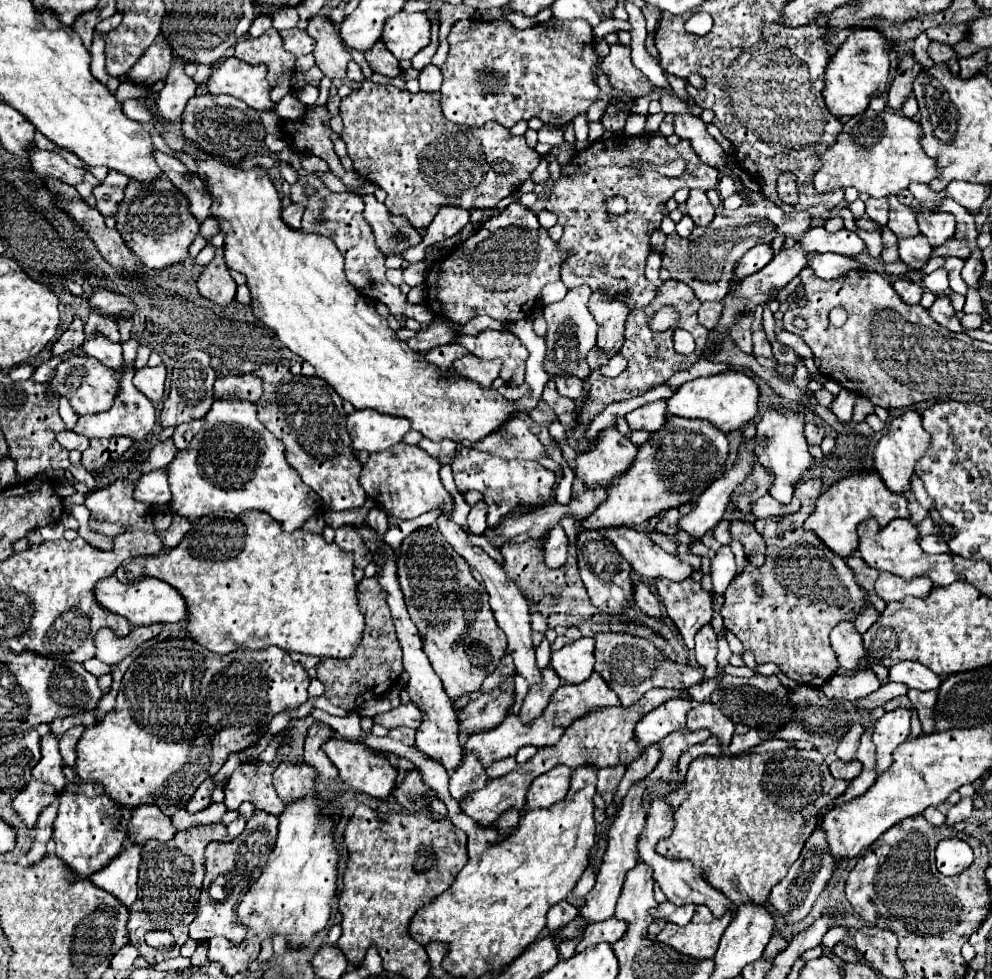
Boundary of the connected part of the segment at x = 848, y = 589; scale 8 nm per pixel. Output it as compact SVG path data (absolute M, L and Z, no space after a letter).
M822 476L800 482L794 486L794 496L800 500L802 508L794 514L794 520L790 518L762 518L756 520L756 530L766 540L766 558L770 562L770 570L764 570L750 560L746 560L744 570L730 582L730 586L724 592L724 604L722 604L722 618L724 626L736 634L736 638L742 642L746 652L752 652L758 664L764 662L776 662L782 672L806 686L822 686L832 674L838 670L836 652L830 646L830 632L840 620L854 620L856 614L862 610L864 602L864 590L856 584L852 568L846 564L844 558L836 556L814 532L804 528L806 516L814 508L816 496L822 492Z

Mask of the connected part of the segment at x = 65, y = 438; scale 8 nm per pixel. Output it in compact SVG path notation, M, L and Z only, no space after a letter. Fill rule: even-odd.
M72 430L58 432L58 434L56 434L56 440L58 440L58 444L64 446L66 450L80 450L80 452L84 452L84 450L88 448L88 444L90 444L88 438L80 436L80 434L72 432Z

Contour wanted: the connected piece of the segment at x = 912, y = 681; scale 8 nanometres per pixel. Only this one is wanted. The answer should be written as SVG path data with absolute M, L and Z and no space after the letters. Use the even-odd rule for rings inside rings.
M904 660L888 670L890 682L902 682L908 688L916 690L936 690L940 686L940 676L936 676L932 670L928 670L924 664L916 660Z

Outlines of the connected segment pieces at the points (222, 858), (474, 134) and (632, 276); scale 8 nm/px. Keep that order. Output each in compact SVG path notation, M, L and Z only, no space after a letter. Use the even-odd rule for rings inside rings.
M260 808L254 810L252 818L248 820L244 832L232 842L210 842L204 850L204 886L202 896L198 900L196 918L190 924L190 938L198 942L206 942L212 936L224 936L232 944L240 944L248 936L248 928L238 924L236 906L242 900L244 892L250 884L258 878L256 870L266 862L268 854L276 844L278 834L278 818L274 814L262 812Z
M364 80L360 90L342 98L340 112L344 120L342 140L348 146L348 156L352 158L356 172L378 184L388 194L384 202L386 208L392 214L404 214L418 230L426 230L438 208L444 204L468 210L494 208L502 198L514 194L542 160L542 156L526 144L524 136L512 136L508 128L496 122L488 122L482 128L470 128L444 120L438 92L412 94L392 84L382 86L372 80Z
M660 134L640 138L620 136L610 138L610 144L606 144L606 140L598 140L596 144L580 150L562 168L562 178L554 182L546 204L546 210L554 212L558 216L558 224L564 228L558 242L560 250L568 252L568 258L562 264L562 282L568 288L588 284L592 290L606 290L608 294L628 288L630 308L644 308L656 294L656 286L644 278L644 266L652 252L650 234L656 232L662 222L658 204L672 198L678 188L716 188L718 178L720 172L700 160L690 140L680 140L672 146ZM636 158L650 160L654 164L668 164L676 158L684 158L686 170L678 178L666 178L658 172L636 172L628 168L628 160ZM614 194L628 200L628 212L624 216L612 216L606 212L604 200Z

